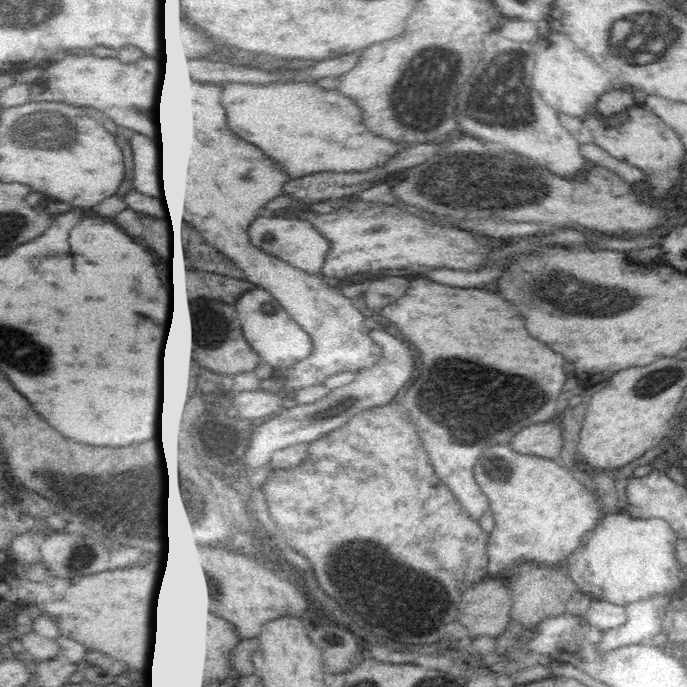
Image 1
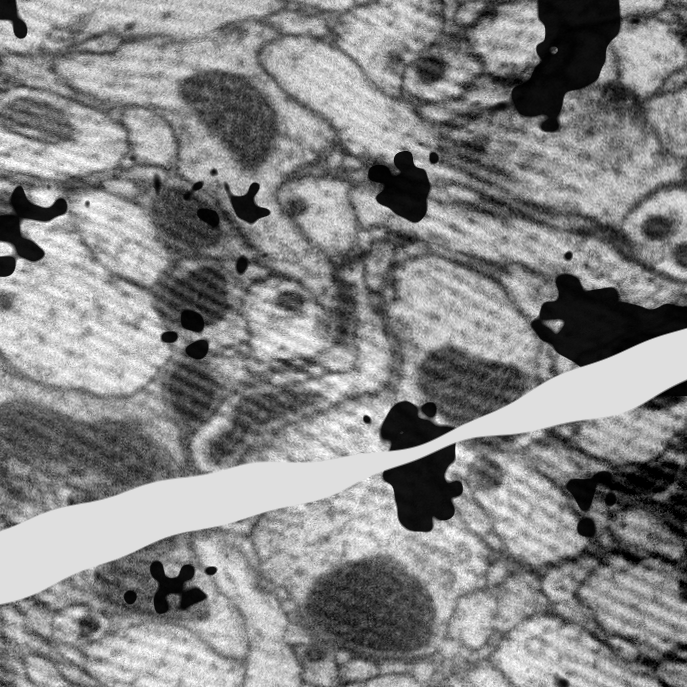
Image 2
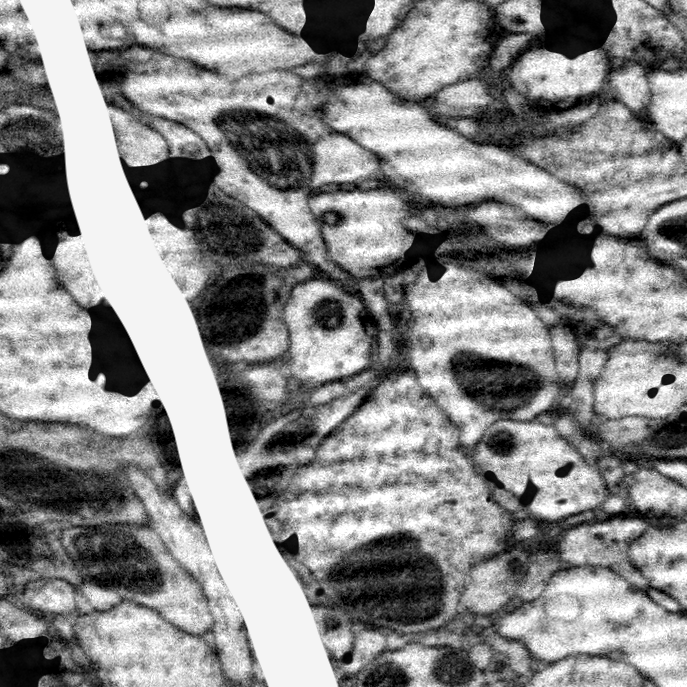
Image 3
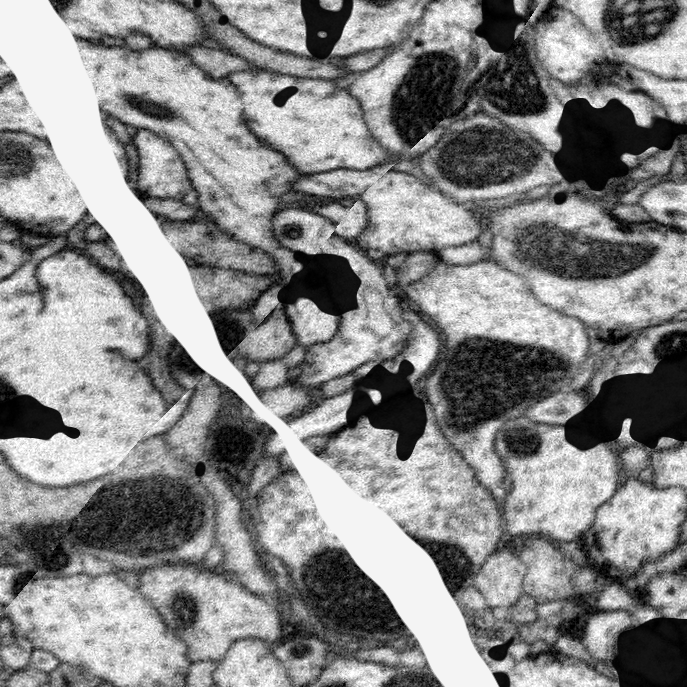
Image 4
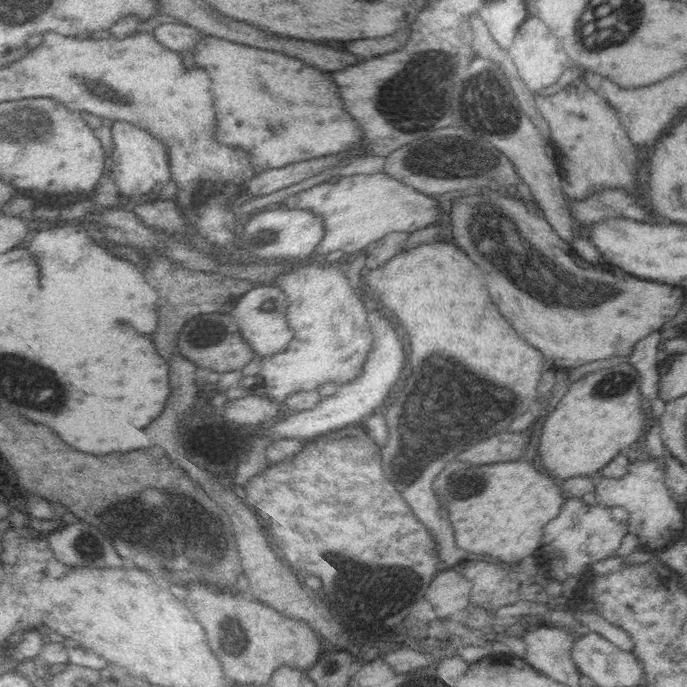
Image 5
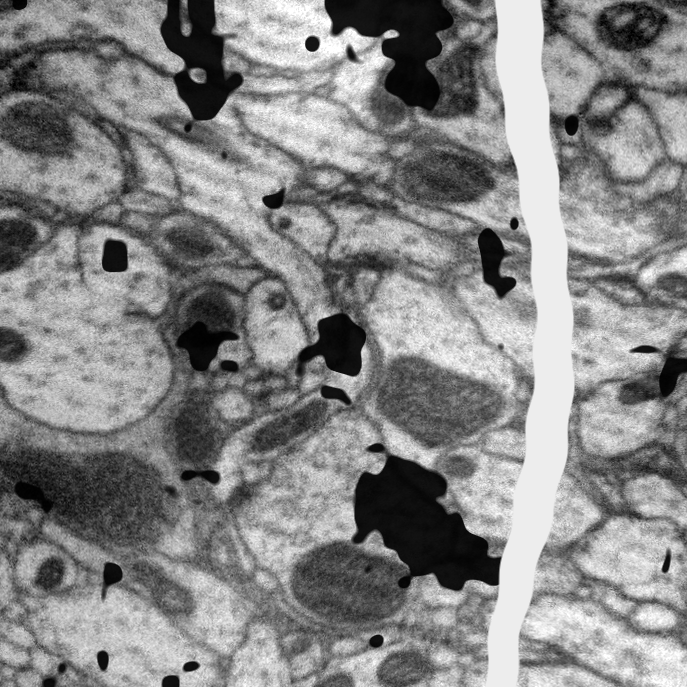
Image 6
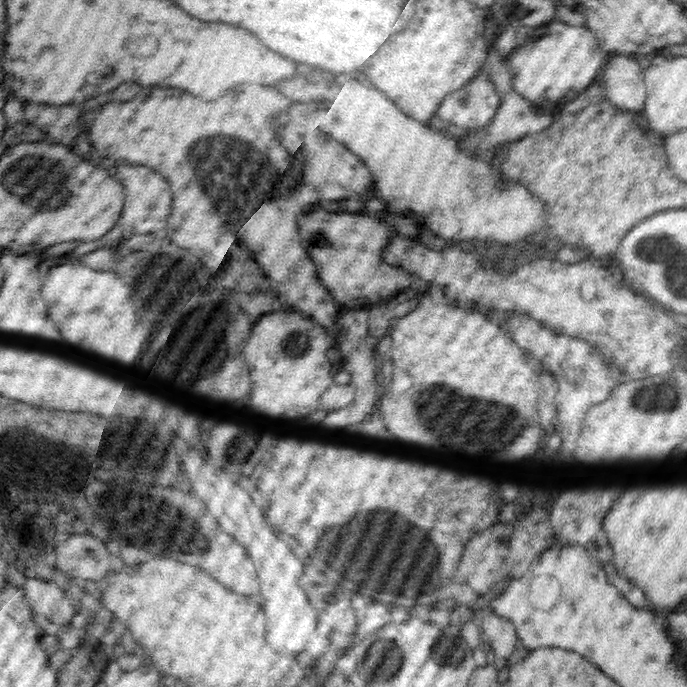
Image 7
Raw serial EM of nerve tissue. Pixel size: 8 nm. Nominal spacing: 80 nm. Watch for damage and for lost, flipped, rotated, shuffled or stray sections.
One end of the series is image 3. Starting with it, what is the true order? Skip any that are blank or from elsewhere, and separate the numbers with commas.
3, 7, 2, 6, 1, 4, 5

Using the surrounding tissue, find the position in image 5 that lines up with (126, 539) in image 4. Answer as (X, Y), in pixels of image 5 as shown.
(157, 544)

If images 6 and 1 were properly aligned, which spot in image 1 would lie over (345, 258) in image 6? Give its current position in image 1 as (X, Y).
(352, 271)

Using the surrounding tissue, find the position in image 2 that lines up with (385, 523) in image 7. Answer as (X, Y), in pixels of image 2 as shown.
(379, 574)

